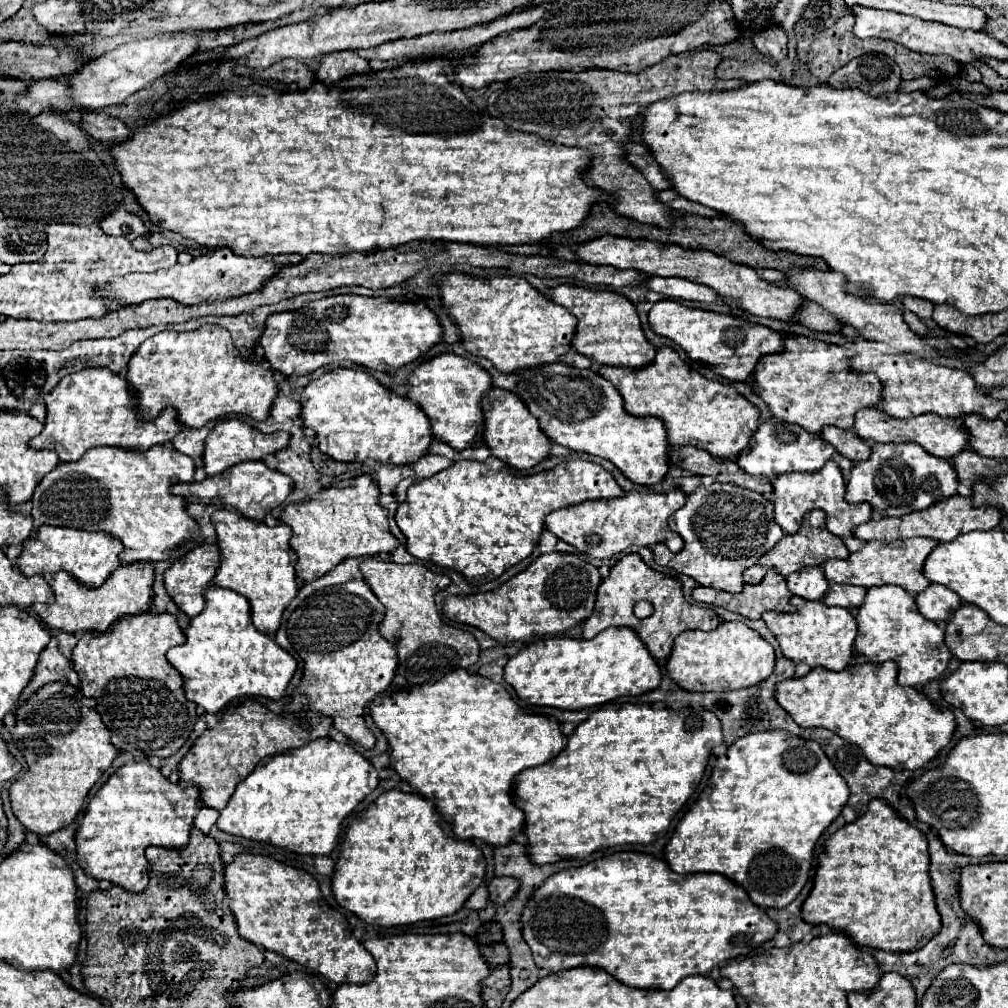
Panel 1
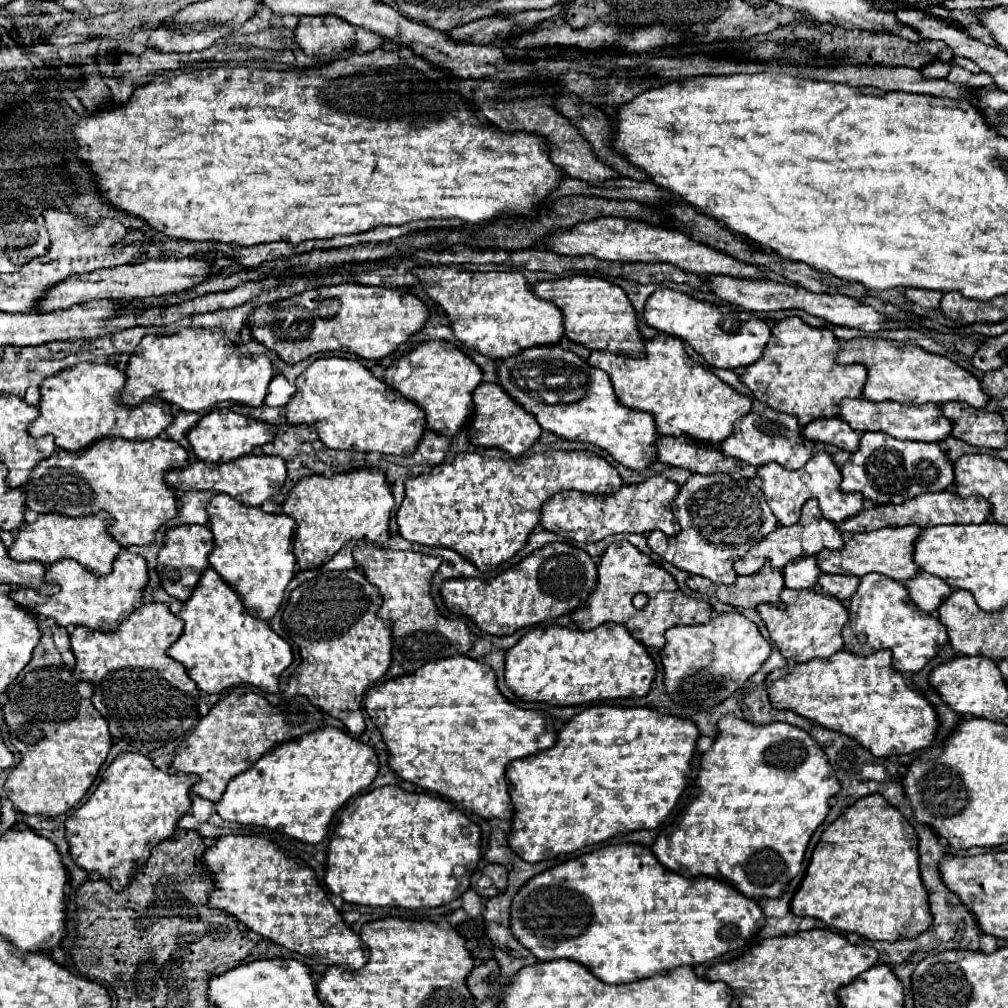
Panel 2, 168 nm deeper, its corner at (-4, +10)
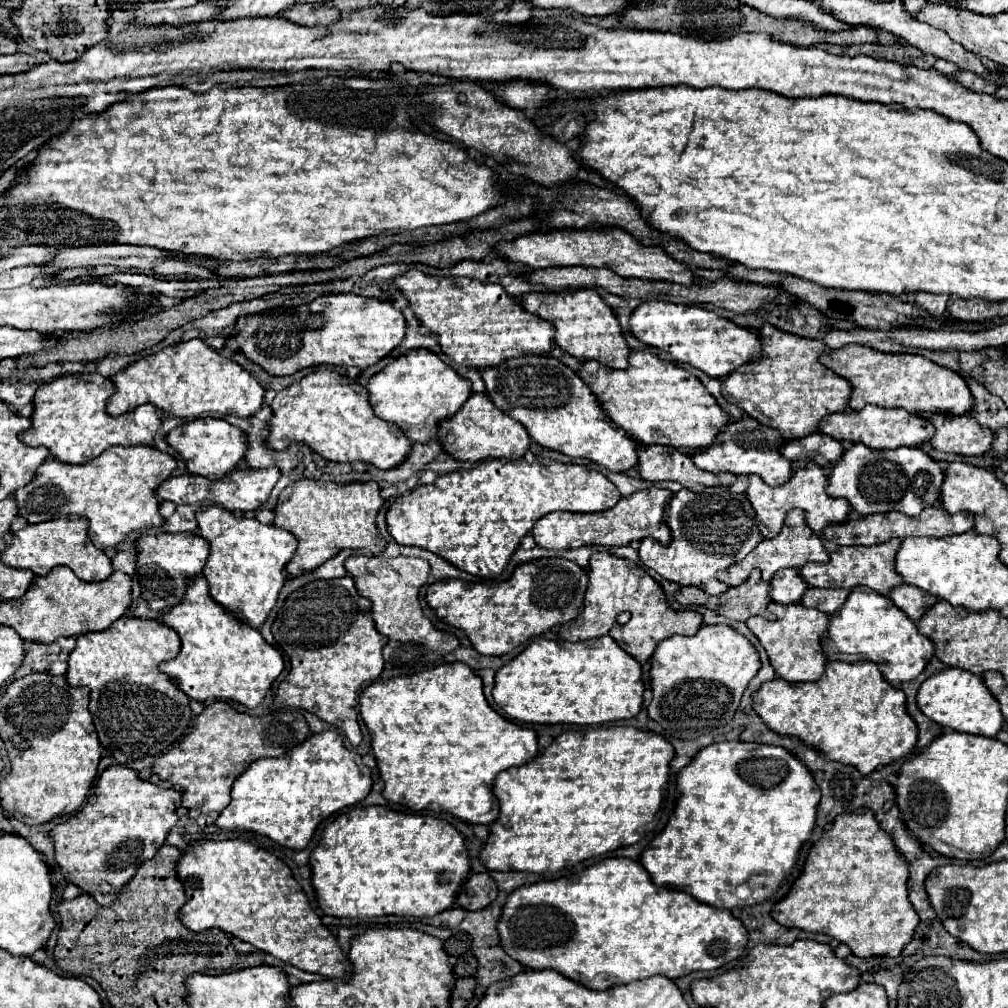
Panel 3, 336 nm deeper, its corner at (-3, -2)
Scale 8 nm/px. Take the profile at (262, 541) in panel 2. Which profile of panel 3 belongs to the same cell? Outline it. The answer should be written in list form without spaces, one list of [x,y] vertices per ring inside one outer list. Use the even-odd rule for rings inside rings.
[[[202,506],[196,512],[198,534],[208,542],[210,556],[202,570],[210,586],[210,596],[222,604],[234,618],[252,628],[260,628],[268,612],[278,600],[278,592],[286,582],[284,566],[296,550],[296,540],[288,530],[272,524],[260,524],[246,514],[228,512],[220,506]]]

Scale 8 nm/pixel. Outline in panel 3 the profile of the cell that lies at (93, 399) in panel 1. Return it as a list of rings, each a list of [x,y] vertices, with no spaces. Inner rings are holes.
[[[98,372],[62,376],[40,384],[34,394],[34,412],[30,416],[32,428],[22,434],[22,442],[28,446],[46,446],[54,458],[70,464],[84,464],[110,446],[152,444],[152,438],[160,428],[154,404],[142,404],[140,408],[114,418],[106,414],[106,400],[112,390],[112,382]]]

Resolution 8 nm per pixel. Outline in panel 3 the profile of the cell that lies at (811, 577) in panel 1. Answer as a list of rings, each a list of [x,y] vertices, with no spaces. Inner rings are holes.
[[[786,568],[778,570],[770,582],[770,598],[778,604],[794,604],[800,602],[802,594],[808,590],[804,580],[800,578],[796,568]]]

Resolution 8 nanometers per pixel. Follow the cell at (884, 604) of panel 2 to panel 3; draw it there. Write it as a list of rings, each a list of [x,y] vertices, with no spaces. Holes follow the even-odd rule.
[[[866,586],[852,588],[846,604],[838,612],[834,612],[834,616],[830,616],[822,650],[828,660],[870,660],[878,664],[884,680],[888,680],[890,684],[914,680],[934,656],[932,640],[922,636],[916,624],[886,596]]]

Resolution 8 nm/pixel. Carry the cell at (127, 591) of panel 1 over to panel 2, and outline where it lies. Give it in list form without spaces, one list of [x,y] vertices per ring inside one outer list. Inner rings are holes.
[[[125,552],[115,558],[111,574],[95,576],[93,572],[85,570],[79,562],[67,558],[51,564],[45,578],[51,580],[53,584],[59,584],[61,590],[53,596],[41,596],[31,588],[17,588],[11,592],[11,598],[19,606],[35,614],[41,614],[45,618],[55,618],[59,626],[75,624],[75,626],[87,626],[93,630],[111,632],[119,628],[119,622],[127,618],[129,610],[141,606],[141,598],[133,598],[133,594],[137,596],[139,592],[143,592],[147,584],[147,562],[143,556],[135,552]]]

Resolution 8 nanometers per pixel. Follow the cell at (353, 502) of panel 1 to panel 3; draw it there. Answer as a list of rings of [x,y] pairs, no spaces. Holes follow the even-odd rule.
[[[300,480],[284,488],[278,496],[272,524],[292,532],[298,540],[298,548],[292,560],[286,564],[286,572],[290,576],[312,572],[344,548],[380,554],[386,548],[386,540],[376,530],[376,514],[382,504],[384,500],[376,482],[336,484],[320,480]]]

